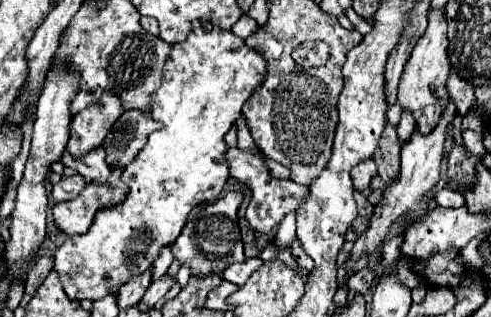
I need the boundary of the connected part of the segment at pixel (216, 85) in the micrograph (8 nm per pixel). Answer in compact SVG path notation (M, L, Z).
M198 22L188 34L186 42L172 46L168 60L162 68L160 88L152 96L152 118L162 122L162 130L148 136L144 150L126 166L122 180L128 184L128 194L116 206L100 208L94 216L92 226L86 234L76 234L64 240L64 244L54 252L54 270L64 286L70 300L98 300L106 294L116 292L122 282L142 274L158 258L158 250L172 244L178 238L188 214L206 200L214 200L226 186L228 162L226 162L226 132L240 118L244 102L254 94L254 90L264 82L266 62L264 58L250 50L244 40L226 30L204 32Z

